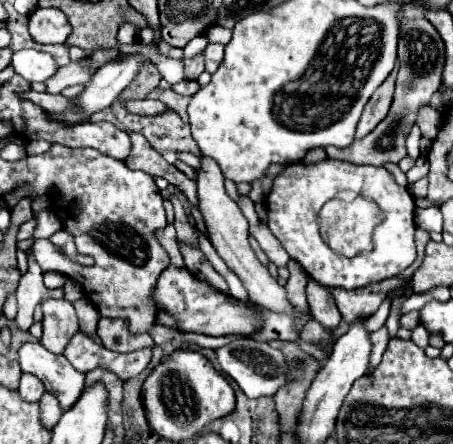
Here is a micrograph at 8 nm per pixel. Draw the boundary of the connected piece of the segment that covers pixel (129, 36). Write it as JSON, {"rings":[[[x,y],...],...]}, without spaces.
{"rings":[[[124,22],[124,26],[120,26],[116,38],[122,44],[132,44],[132,42],[136,42],[136,36],[138,36],[136,26],[132,26],[132,22]]]}

